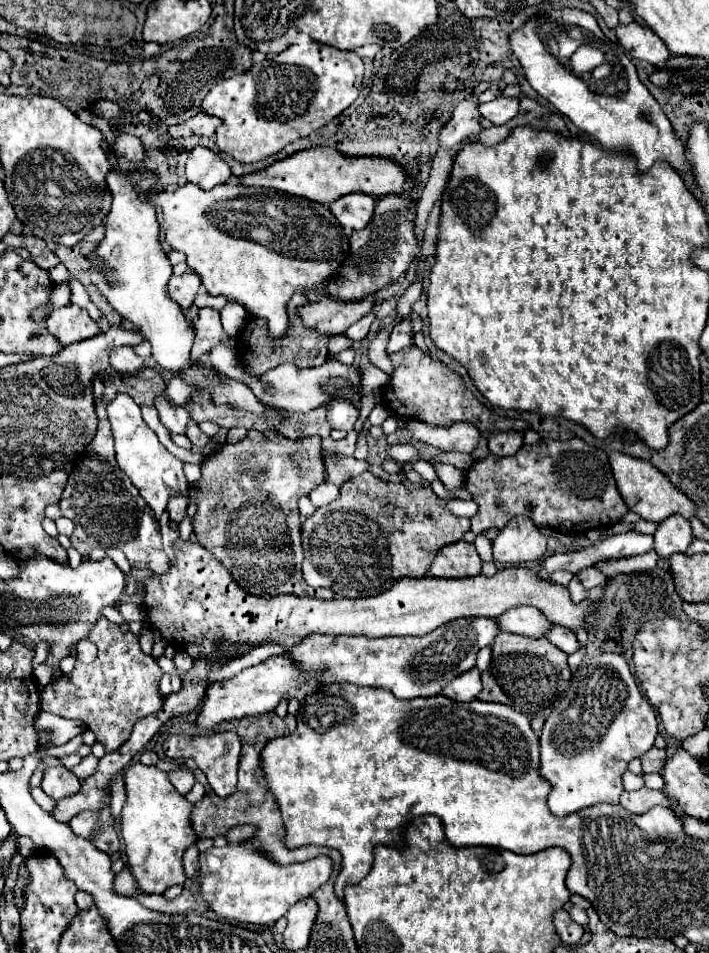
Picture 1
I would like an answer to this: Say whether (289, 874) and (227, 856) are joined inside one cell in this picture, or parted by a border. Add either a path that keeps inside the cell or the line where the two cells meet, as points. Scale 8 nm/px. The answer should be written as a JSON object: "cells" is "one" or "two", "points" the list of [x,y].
{"cells":"one","points":[[258,862]]}

